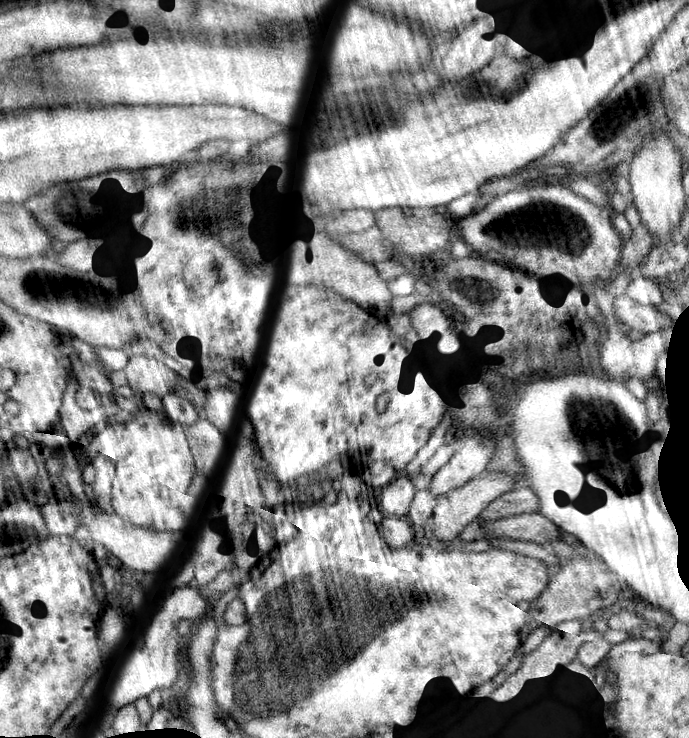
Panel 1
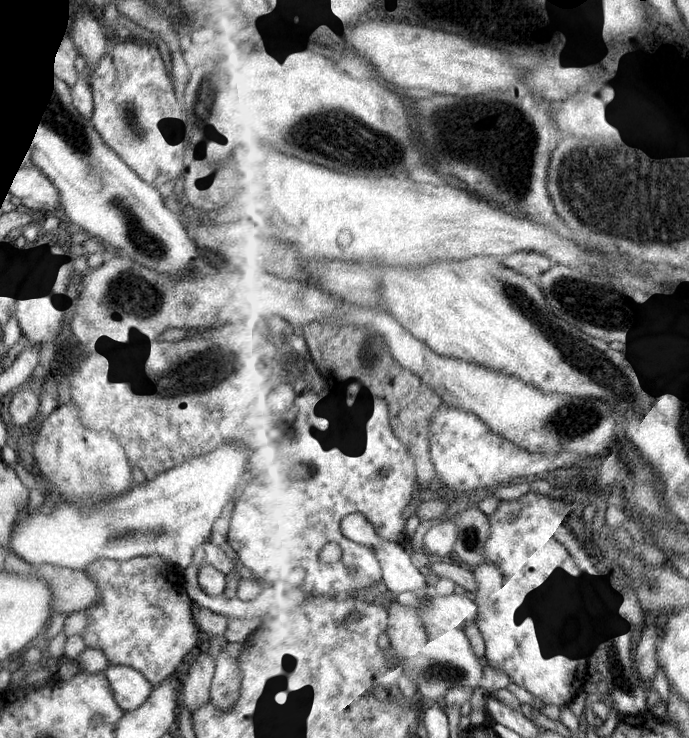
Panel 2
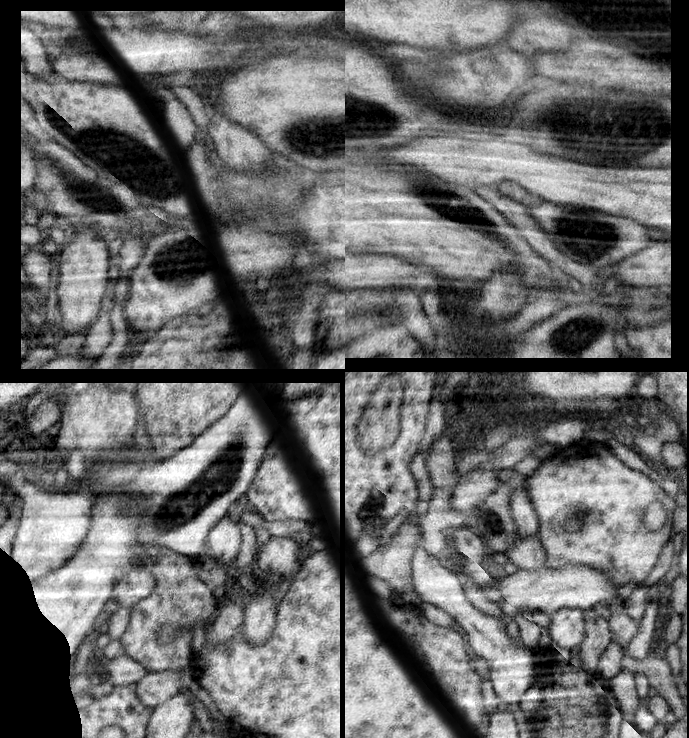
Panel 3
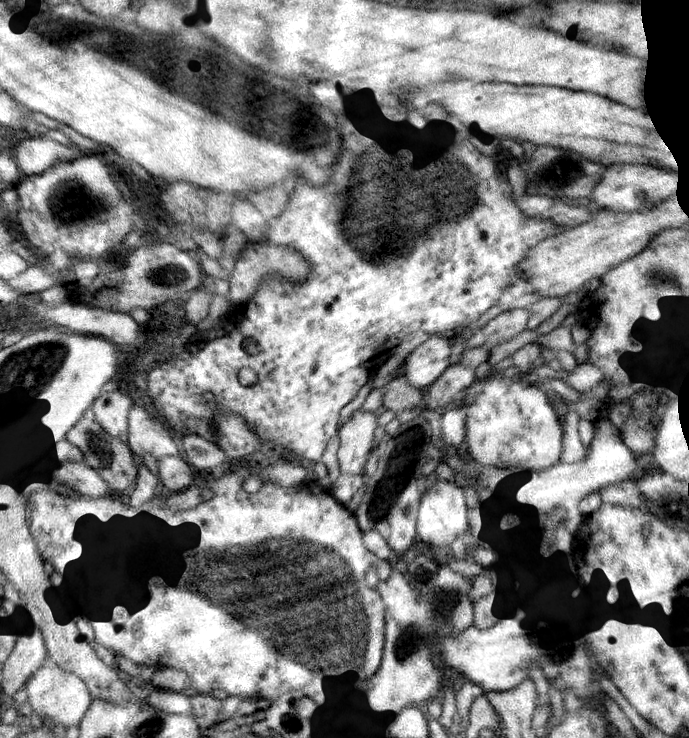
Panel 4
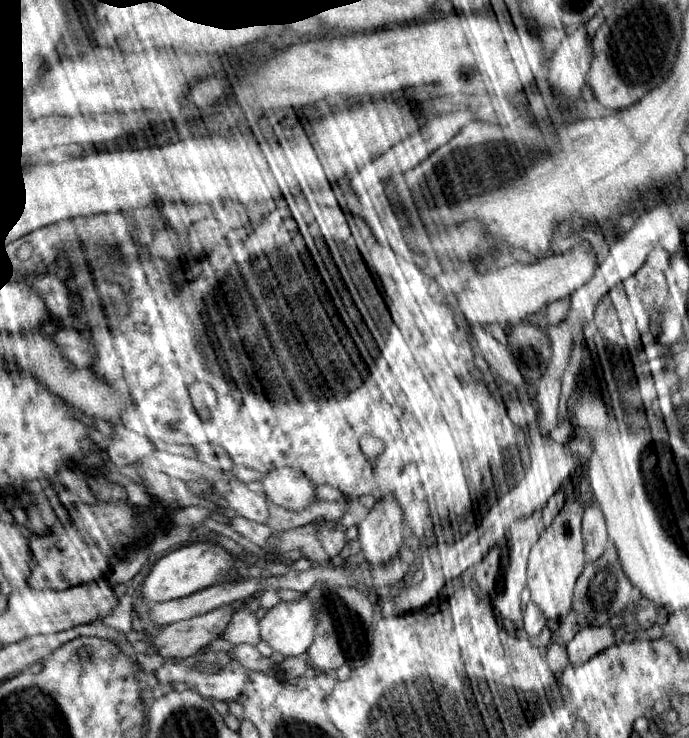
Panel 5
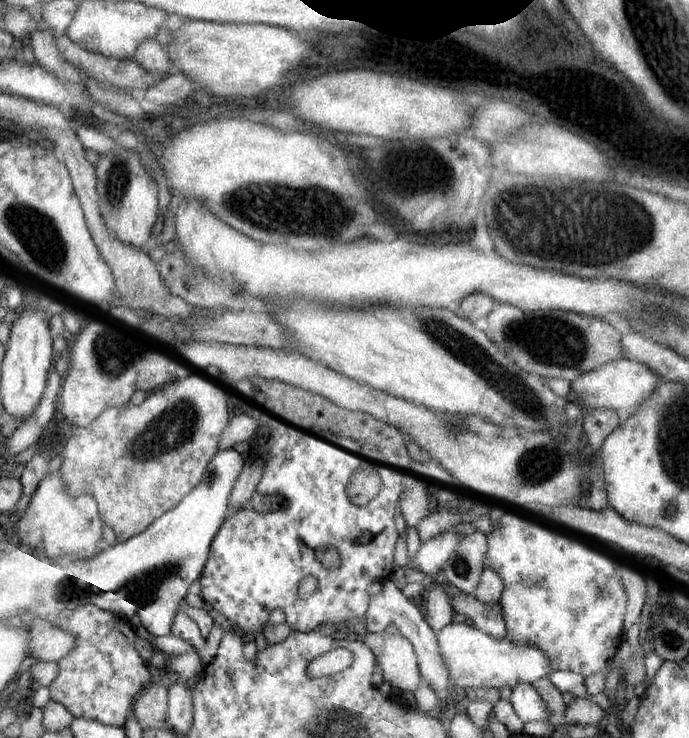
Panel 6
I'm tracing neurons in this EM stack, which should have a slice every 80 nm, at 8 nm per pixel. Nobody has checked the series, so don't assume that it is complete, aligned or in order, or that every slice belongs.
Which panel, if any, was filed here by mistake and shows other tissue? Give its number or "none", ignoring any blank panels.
none

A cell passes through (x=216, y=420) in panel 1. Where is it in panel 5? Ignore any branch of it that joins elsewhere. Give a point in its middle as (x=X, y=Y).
(x=287, y=486)

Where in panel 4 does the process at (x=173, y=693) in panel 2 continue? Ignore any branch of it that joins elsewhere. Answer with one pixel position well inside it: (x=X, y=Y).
(x=30, y=652)

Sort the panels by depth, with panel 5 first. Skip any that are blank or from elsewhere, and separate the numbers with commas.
5, 4, 1, 3, 6, 2

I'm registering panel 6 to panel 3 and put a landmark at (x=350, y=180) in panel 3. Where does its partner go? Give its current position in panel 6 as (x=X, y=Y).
(x=328, y=289)

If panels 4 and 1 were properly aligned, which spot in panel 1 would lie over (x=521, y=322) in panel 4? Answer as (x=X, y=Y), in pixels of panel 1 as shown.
(x=128, y=367)

